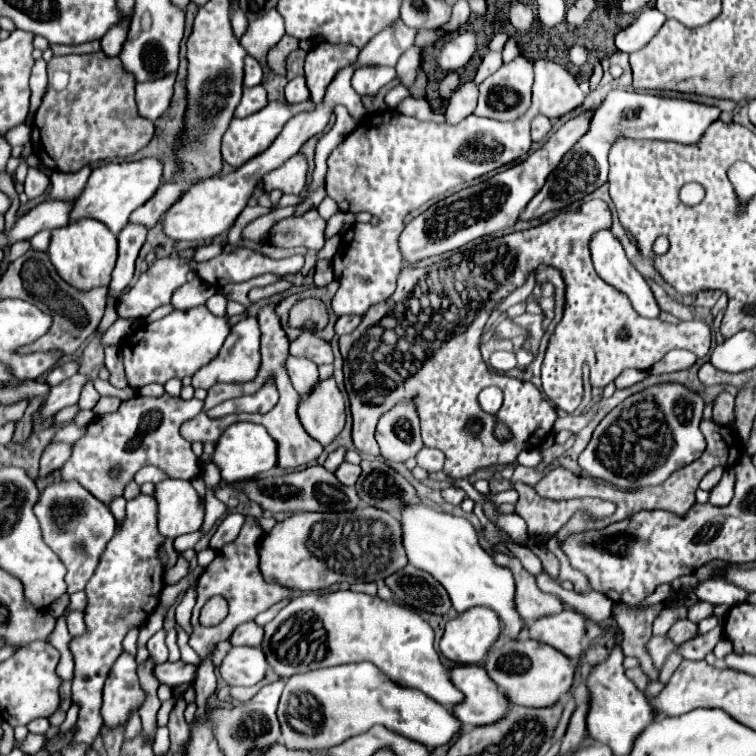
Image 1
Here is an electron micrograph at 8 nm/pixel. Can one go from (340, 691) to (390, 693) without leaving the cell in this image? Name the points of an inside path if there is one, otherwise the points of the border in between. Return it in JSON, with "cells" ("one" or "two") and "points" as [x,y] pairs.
{"cells":"one","points":[[345,699]]}

